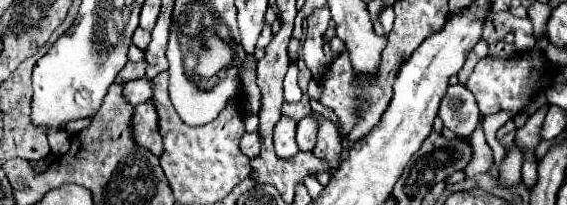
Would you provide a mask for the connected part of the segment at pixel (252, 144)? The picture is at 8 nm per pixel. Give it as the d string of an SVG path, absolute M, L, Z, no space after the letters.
M245 133L245 135L243 135L243 141L241 141L241 151L243 151L247 157L251 157L251 159L259 157L261 137L259 137L257 133Z

